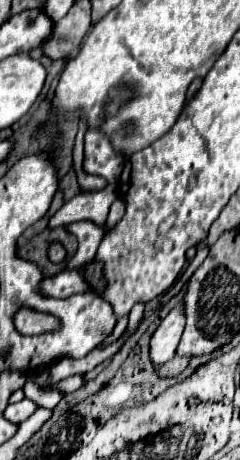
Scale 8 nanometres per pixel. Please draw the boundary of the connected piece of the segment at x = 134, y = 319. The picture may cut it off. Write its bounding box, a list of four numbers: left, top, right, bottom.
[123,303,145,339]

